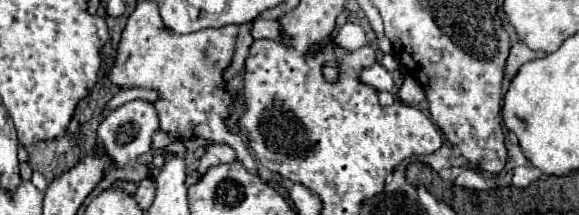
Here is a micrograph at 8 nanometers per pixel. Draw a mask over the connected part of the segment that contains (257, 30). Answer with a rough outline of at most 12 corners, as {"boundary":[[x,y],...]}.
{"boundary":[[254,19],[254,39],[280,39],[280,23]]}

